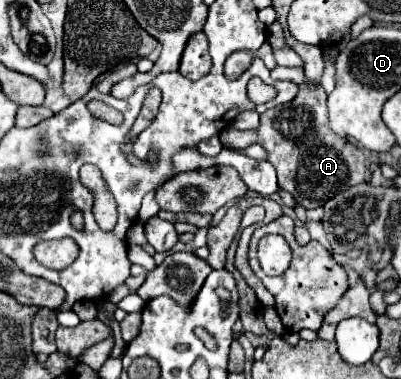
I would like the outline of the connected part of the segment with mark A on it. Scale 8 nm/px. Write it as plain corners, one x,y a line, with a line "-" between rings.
302,83
290,103
282,103
260,115
258,131
238,131
226,127
220,141
224,147
260,143
268,151
268,161
278,173
278,185
306,209
322,207
326,199
366,181
366,157
360,147
338,137
328,125
326,93
322,87

